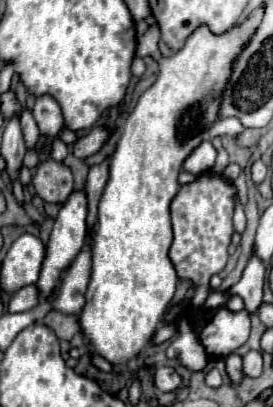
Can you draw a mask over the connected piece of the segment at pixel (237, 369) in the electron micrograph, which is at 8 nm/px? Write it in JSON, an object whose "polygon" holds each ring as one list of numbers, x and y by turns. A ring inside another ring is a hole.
{"polygon":[[230,354,230,356,226,358,226,374,228,374,228,378,230,378,230,382,232,382,234,386,238,386,238,384,242,382,242,378,244,378,242,358,240,358,238,354]]}

